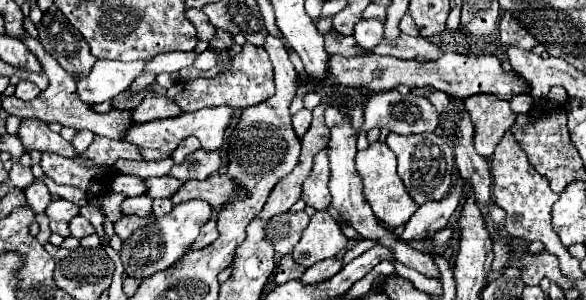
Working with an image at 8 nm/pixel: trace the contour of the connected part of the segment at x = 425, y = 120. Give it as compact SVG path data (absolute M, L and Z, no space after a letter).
M398 90L388 92L376 92L364 102L364 122L360 132L368 132L372 128L386 128L396 134L422 134L422 132L434 132L440 124L440 114L434 110L434 106L428 102L428 98L416 96L416 94L400 94Z

